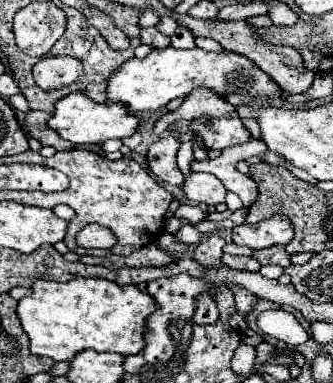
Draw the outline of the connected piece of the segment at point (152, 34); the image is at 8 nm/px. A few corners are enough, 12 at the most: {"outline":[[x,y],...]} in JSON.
{"outline":[[156,27],[142,29],[144,45],[152,49],[170,47],[170,37]]}

